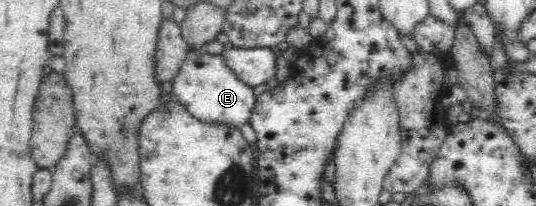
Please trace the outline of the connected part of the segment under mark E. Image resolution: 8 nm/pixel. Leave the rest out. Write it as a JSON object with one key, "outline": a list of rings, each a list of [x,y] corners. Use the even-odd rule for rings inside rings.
{"outline":[[[190,50],[179,67],[179,72],[176,72],[171,81],[174,100],[185,105],[187,111],[199,120],[221,120],[241,127],[249,122],[251,112],[256,106],[253,87],[239,80],[222,54],[215,55]]]}

